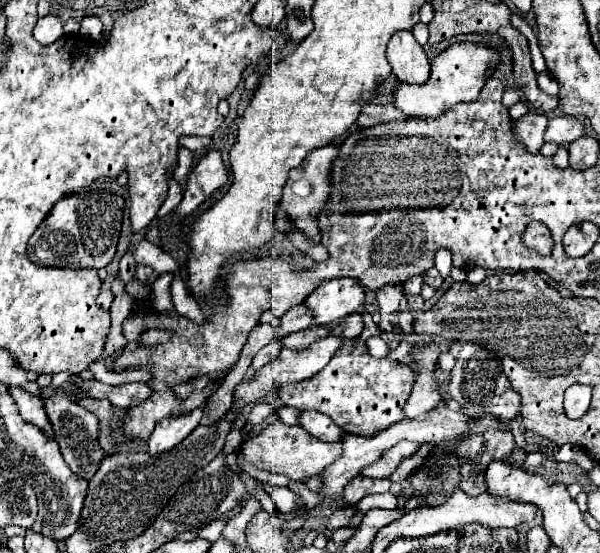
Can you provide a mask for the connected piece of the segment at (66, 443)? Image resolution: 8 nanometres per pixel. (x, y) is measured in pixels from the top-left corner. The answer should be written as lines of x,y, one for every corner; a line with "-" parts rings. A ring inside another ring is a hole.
59,391
55,395
49,395
45,399
45,407
47,407
47,415
49,415
49,421
53,423
53,429
55,429
55,439
61,447
61,453
63,453
63,459
69,463
71,469
75,469
77,475
81,475
83,479
91,479
91,475
97,471
101,459
103,459
103,451
97,443
97,437
99,437
99,421
97,417
87,411
85,407
77,405
65,391

